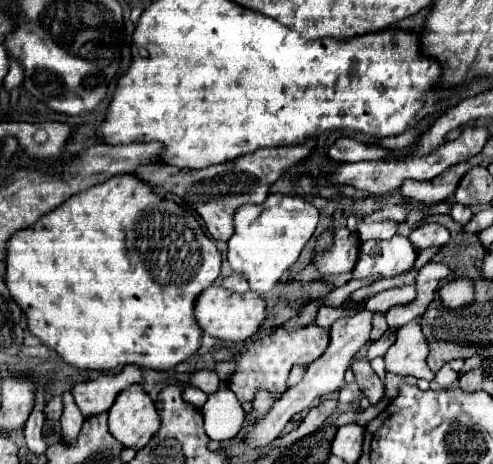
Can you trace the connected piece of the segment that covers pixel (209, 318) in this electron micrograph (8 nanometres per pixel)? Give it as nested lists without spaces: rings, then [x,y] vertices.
[[[211,285],[195,301],[195,319],[201,331],[209,333],[215,339],[231,343],[245,341],[265,321],[265,299],[261,295],[253,295],[253,291],[247,291],[245,295],[235,295],[221,285]]]

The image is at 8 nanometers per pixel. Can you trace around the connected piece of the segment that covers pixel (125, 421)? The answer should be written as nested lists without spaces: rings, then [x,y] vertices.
[[[133,383],[121,391],[109,409],[109,431],[125,447],[145,447],[159,425],[161,421],[155,403],[141,383]]]

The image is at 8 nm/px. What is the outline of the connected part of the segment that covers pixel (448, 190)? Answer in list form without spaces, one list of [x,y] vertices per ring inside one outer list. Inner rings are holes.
[[[457,165],[457,167],[451,167],[449,171],[445,171],[445,175],[439,175],[435,179],[431,179],[431,181],[405,181],[401,185],[399,193],[413,203],[413,211],[407,217],[407,223],[415,225],[423,217],[423,213],[417,211],[419,203],[427,203],[427,205],[429,203],[441,203],[449,195],[453,195],[461,175],[463,175],[461,165]]]

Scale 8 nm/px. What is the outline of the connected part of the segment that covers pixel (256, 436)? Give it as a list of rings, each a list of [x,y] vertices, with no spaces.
[[[363,310],[361,313],[355,315],[355,317],[341,317],[337,319],[330,328],[330,343],[327,347],[327,351],[307,367],[305,371],[305,377],[301,383],[297,383],[295,387],[287,389],[285,395],[271,407],[271,411],[263,417],[263,419],[257,419],[255,427],[247,433],[247,443],[251,447],[265,447],[267,443],[275,441],[283,427],[289,423],[289,419],[305,409],[311,407],[311,403],[319,397],[325,397],[333,391],[337,391],[341,385],[343,385],[343,373],[345,369],[351,365],[351,359],[353,355],[361,349],[363,345],[371,341],[371,317],[373,313],[369,313],[368,310]]]

